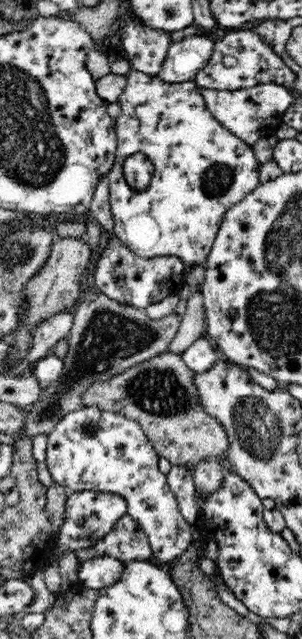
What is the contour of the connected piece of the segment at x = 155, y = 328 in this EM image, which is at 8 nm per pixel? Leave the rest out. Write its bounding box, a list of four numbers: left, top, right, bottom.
[20,288,181,439]

